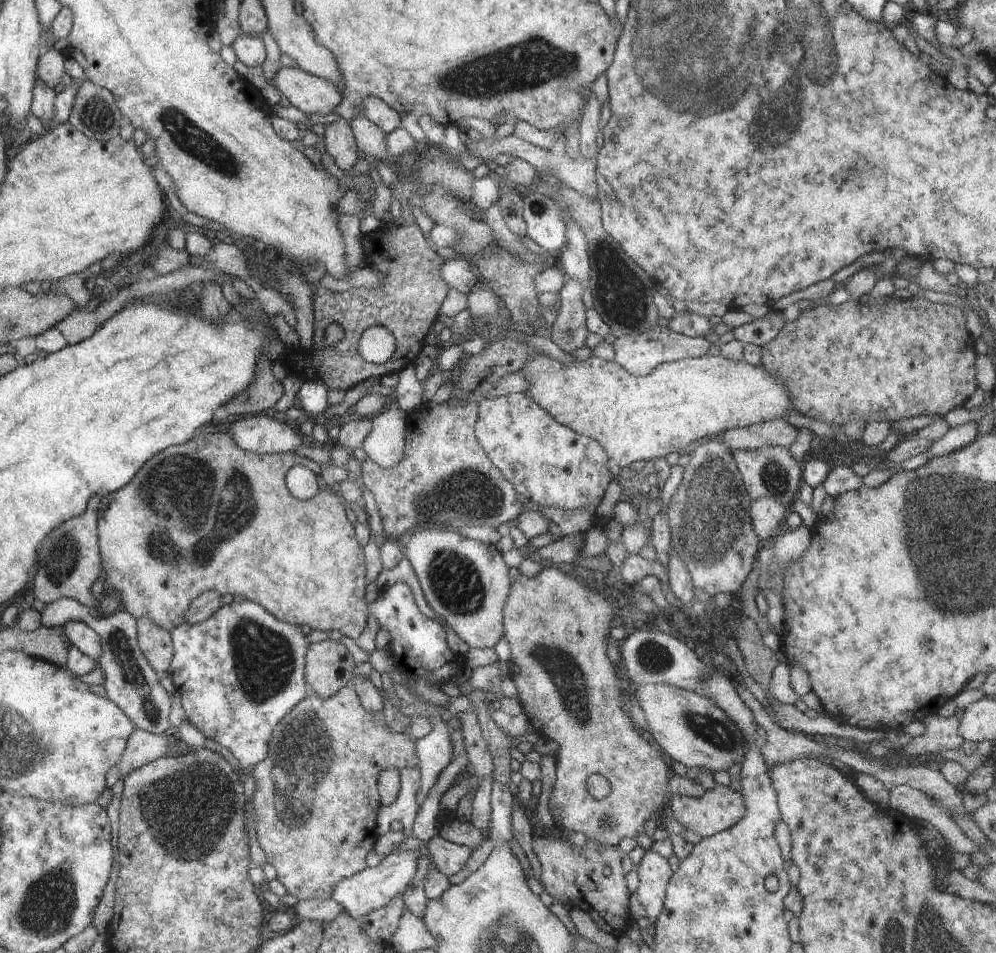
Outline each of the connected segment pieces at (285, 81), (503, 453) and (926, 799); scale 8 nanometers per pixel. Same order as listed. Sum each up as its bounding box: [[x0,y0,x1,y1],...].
[[275,67,342,119],[475,392,615,517],[889,785,980,854]]

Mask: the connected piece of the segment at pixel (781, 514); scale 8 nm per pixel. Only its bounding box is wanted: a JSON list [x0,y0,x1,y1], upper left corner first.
[750,497,790,540]

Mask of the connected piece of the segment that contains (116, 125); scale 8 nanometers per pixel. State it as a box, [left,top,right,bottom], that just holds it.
[68,80,122,143]

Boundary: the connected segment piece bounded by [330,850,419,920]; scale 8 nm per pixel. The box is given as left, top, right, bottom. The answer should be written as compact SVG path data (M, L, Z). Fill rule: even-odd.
M419 850L393 852L375 867L366 867L354 876L343 878L334 886L331 898L353 919L360 919L379 908L385 907L393 898L400 897L411 884L416 874L416 860Z

